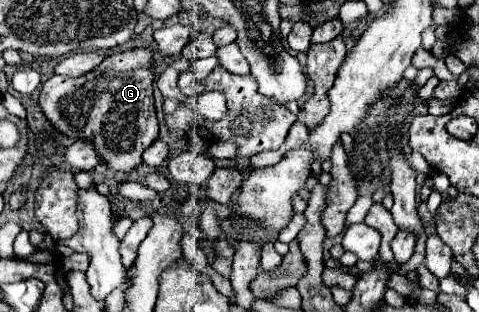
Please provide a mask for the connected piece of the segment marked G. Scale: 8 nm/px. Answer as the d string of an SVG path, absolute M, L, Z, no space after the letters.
M130 49L106 57L94 71L82 77L52 75L40 89L38 103L50 125L70 139L94 141L104 165L116 173L130 173L142 165L142 153L158 139L150 73L152 51Z

